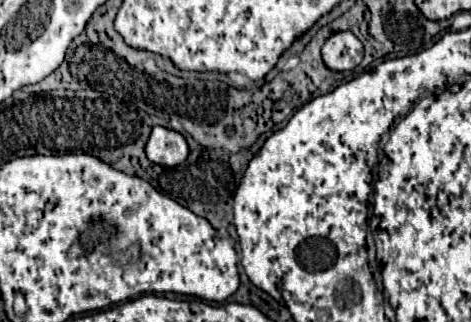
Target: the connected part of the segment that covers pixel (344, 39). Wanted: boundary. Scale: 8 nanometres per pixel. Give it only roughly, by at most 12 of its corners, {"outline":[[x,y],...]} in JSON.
{"outline":[[353,32],[331,34],[323,62],[351,70],[363,60],[363,44]]}

